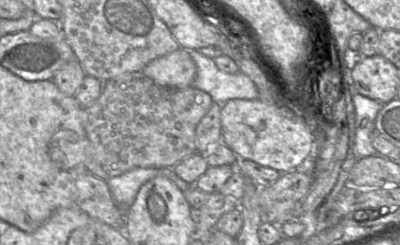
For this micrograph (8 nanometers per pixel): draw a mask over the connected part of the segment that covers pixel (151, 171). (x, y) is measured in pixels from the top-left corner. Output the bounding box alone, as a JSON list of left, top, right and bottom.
[106,167,191,211]

